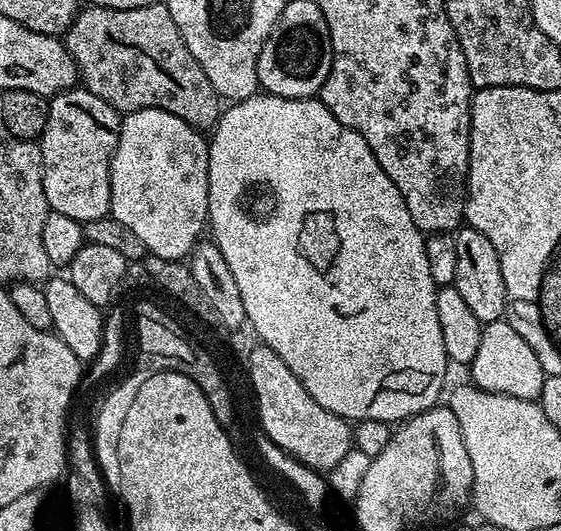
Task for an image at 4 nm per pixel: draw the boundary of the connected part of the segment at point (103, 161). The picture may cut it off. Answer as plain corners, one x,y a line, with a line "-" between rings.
76,86
50,97
47,109
49,118
37,143
43,159
43,189
48,209
57,214
88,224
93,218
101,218
111,211
111,159
119,141
121,114
105,98
97,98
88,88

